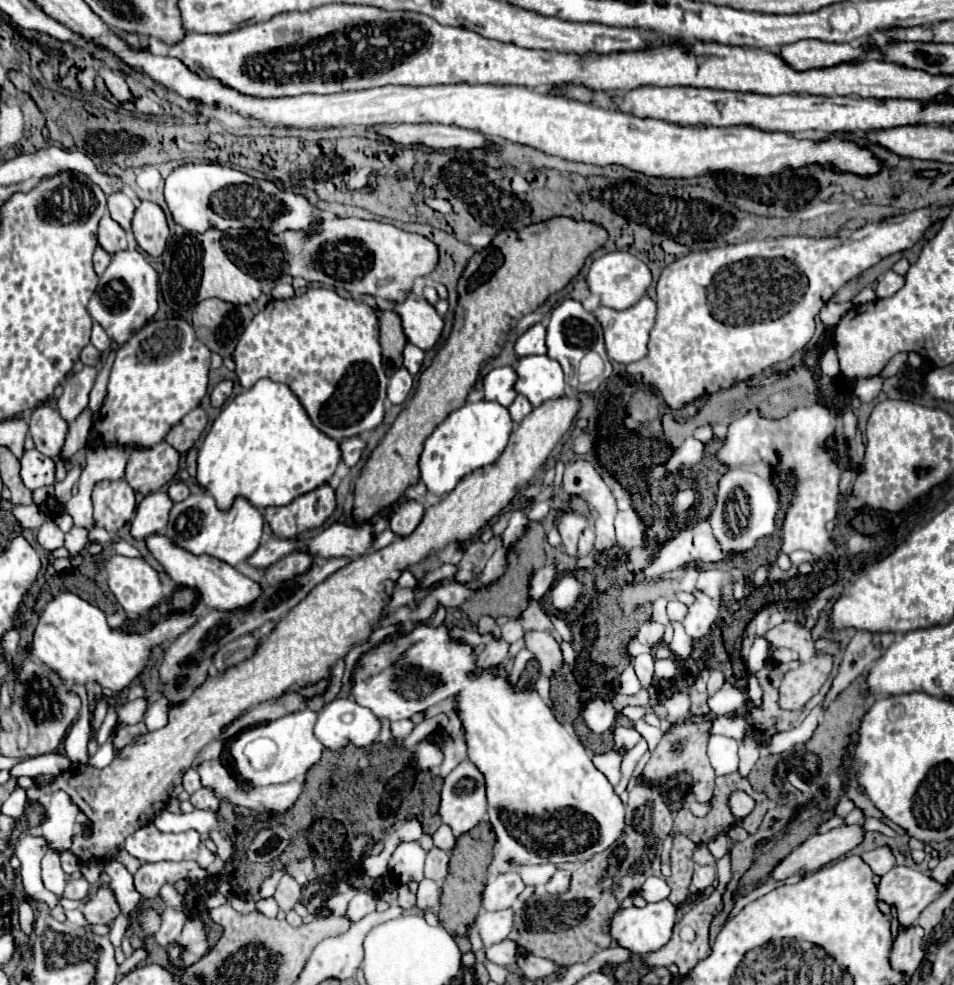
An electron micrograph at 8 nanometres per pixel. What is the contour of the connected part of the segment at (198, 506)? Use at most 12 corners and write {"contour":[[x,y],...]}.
{"contour":[[209,493],[175,503],[163,529],[177,547],[231,567],[259,547],[261,513],[219,511]]}

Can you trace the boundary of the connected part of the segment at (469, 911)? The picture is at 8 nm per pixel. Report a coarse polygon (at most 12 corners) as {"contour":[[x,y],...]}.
{"contour":[[479,823],[457,839],[439,921],[461,953],[481,907],[495,831]]}

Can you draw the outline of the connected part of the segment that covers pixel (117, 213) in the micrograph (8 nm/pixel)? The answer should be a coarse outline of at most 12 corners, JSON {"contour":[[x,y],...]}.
{"contour":[[125,193],[107,197],[111,217],[129,233],[135,211]]}

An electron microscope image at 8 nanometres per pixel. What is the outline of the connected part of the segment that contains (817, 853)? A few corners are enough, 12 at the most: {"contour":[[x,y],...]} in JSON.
{"contour":[[863,825],[815,833],[773,869],[783,881],[817,871],[863,841]]}

